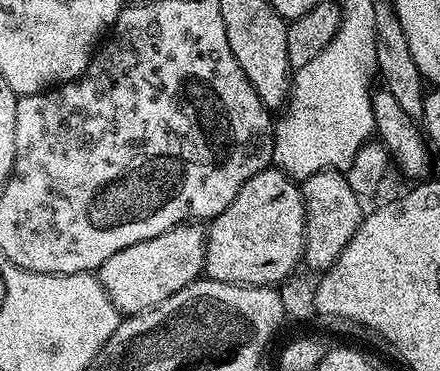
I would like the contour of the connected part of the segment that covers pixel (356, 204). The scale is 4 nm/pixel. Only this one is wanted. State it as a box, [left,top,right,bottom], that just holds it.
[300,171,362,273]

